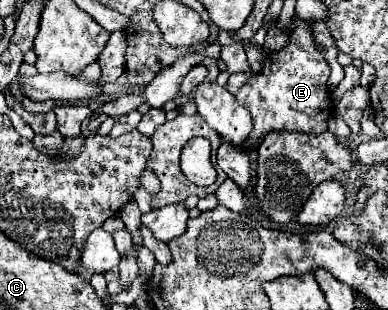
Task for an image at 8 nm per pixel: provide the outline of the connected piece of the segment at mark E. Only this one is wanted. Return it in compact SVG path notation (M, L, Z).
M302 19L294 21L298 27L290 31L288 45L282 51L266 55L262 71L244 83L236 93L238 103L242 103L252 115L252 133L256 133L256 137L264 137L272 129L302 129L304 133L322 133L326 131L326 121L334 113L330 89L326 85L330 67L324 61L324 55L314 47L308 23Z

